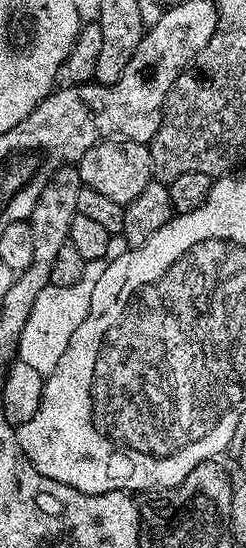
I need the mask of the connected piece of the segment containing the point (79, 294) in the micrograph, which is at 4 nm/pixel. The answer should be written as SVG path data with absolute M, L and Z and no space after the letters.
M107 259L87 261L82 278L78 278L74 286L54 286L48 283L42 294L38 294L30 310L30 318L26 318L26 326L22 326L18 359L26 362L26 366L38 370L40 376L47 378L54 370L54 366L58 366L66 346L70 346L70 338L74 338L78 326L86 322L86 314L90 314L90 298L94 295L94 285L98 278L102 278L107 265Z

